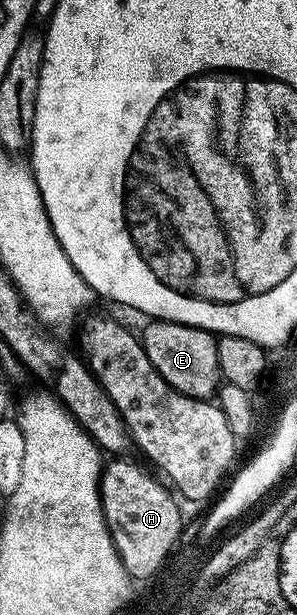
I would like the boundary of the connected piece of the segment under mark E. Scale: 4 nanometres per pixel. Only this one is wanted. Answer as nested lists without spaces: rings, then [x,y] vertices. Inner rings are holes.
[[[152,319],[147,324],[144,332],[141,332],[142,346],[165,382],[189,398],[210,399],[221,382],[217,338],[213,332],[165,319]]]

